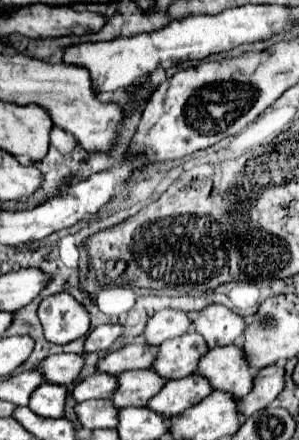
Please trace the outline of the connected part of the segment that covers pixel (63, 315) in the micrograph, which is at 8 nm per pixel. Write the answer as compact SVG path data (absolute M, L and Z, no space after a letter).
M70 293L46 297L38 307L38 317L44 327L44 337L56 345L84 337L90 327L88 311Z

